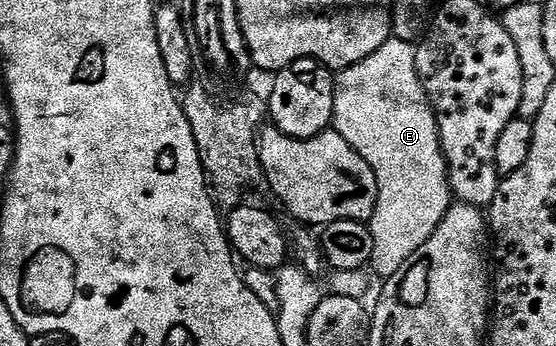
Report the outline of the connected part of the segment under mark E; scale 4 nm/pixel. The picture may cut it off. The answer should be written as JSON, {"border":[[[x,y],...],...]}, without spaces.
{"border":[[[389,37],[374,55],[339,70],[334,80],[334,131],[370,163],[378,183],[378,199],[370,222],[374,235],[370,269],[380,279],[387,279],[434,235],[454,203],[436,113],[418,79],[416,45],[410,41]]]}

